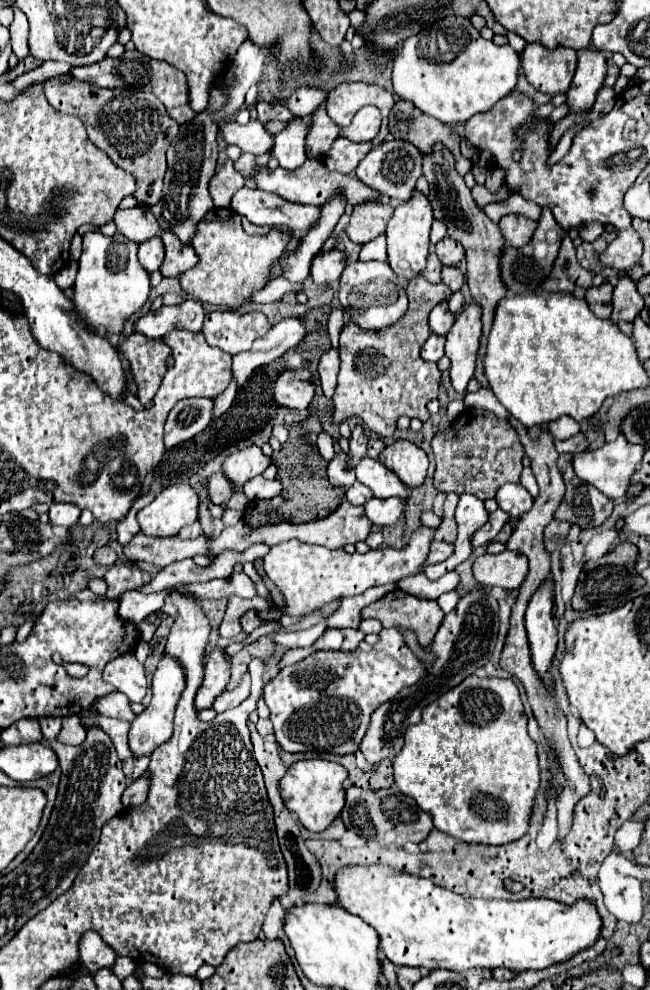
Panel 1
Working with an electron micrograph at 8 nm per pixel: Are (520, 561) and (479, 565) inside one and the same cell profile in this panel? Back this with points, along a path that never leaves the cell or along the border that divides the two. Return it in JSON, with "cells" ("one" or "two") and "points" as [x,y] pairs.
{"cells":"one","points":[[492,577]]}

